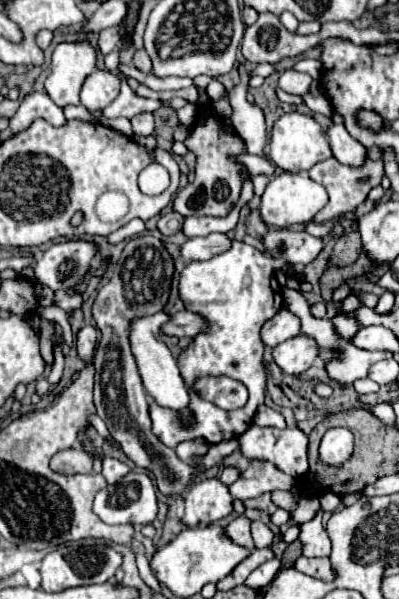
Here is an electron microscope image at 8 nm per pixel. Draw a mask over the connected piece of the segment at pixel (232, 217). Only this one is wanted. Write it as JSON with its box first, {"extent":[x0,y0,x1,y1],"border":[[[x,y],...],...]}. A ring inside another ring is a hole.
{"extent":[183,193,247,237],"border":[[[243,193],[241,201],[235,205],[235,209],[227,215],[227,217],[185,217],[185,223],[183,223],[183,233],[187,237],[205,237],[209,233],[229,233],[235,223],[237,223],[237,217],[239,217],[239,207],[243,203],[247,203],[247,195]]]}

